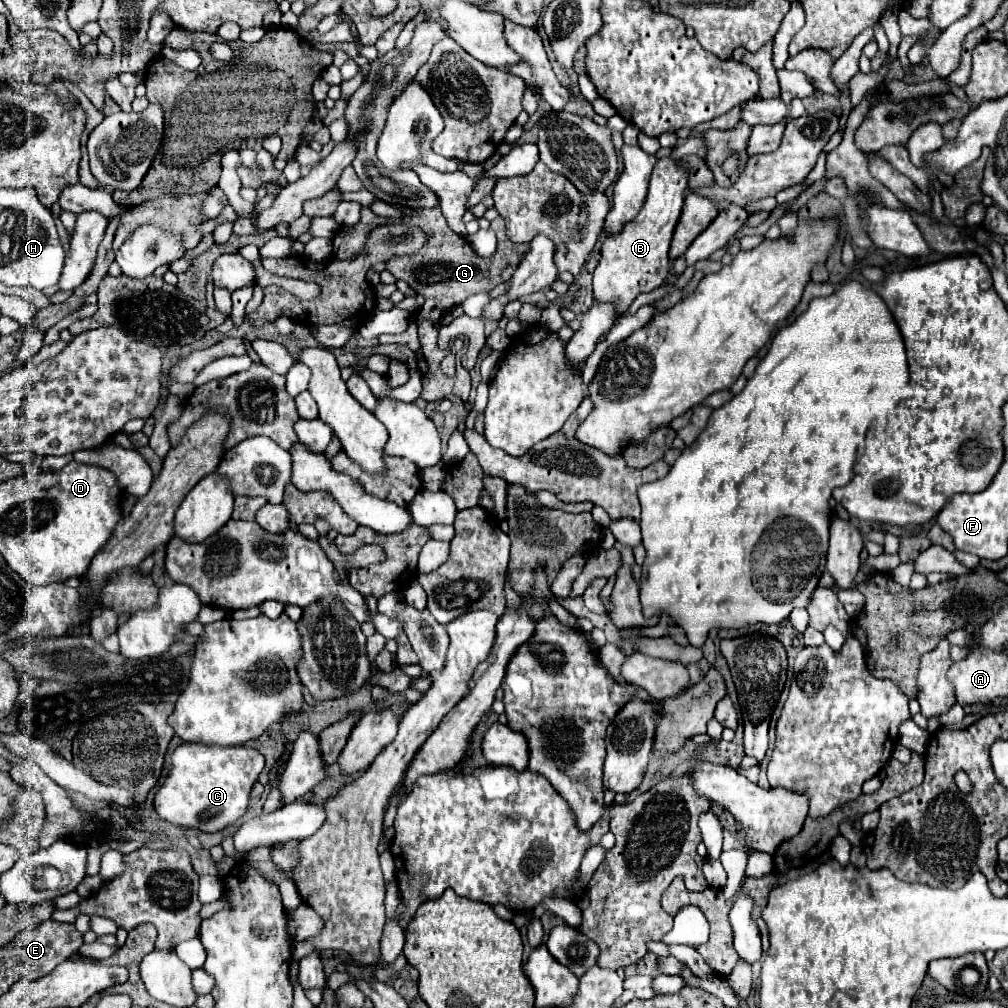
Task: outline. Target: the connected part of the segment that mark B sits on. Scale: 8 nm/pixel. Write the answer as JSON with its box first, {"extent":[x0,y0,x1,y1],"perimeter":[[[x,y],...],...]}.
{"extent":[594,158,688,318],"perimeter":[[[660,158],[654,166],[650,188],[646,202],[638,216],[624,226],[618,236],[608,236],[602,244],[602,260],[594,270],[594,300],[600,304],[618,304],[618,318],[624,316],[634,302],[634,298],[642,292],[652,292],[660,288],[668,276],[670,258],[668,248],[680,218],[684,198],[688,192],[688,174],[678,168],[676,160]]]}

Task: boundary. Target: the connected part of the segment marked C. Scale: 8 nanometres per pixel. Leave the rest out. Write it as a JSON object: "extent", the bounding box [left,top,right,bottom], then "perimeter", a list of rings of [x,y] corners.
{"extent":[154,744,264,832],"perimeter":[[[180,744],[172,754],[170,772],[154,796],[154,808],[162,820],[168,820],[176,826],[198,828],[202,832],[216,832],[234,824],[248,808],[248,796],[252,784],[258,780],[258,774],[264,768],[264,756],[248,746],[202,746],[202,744]]]}

